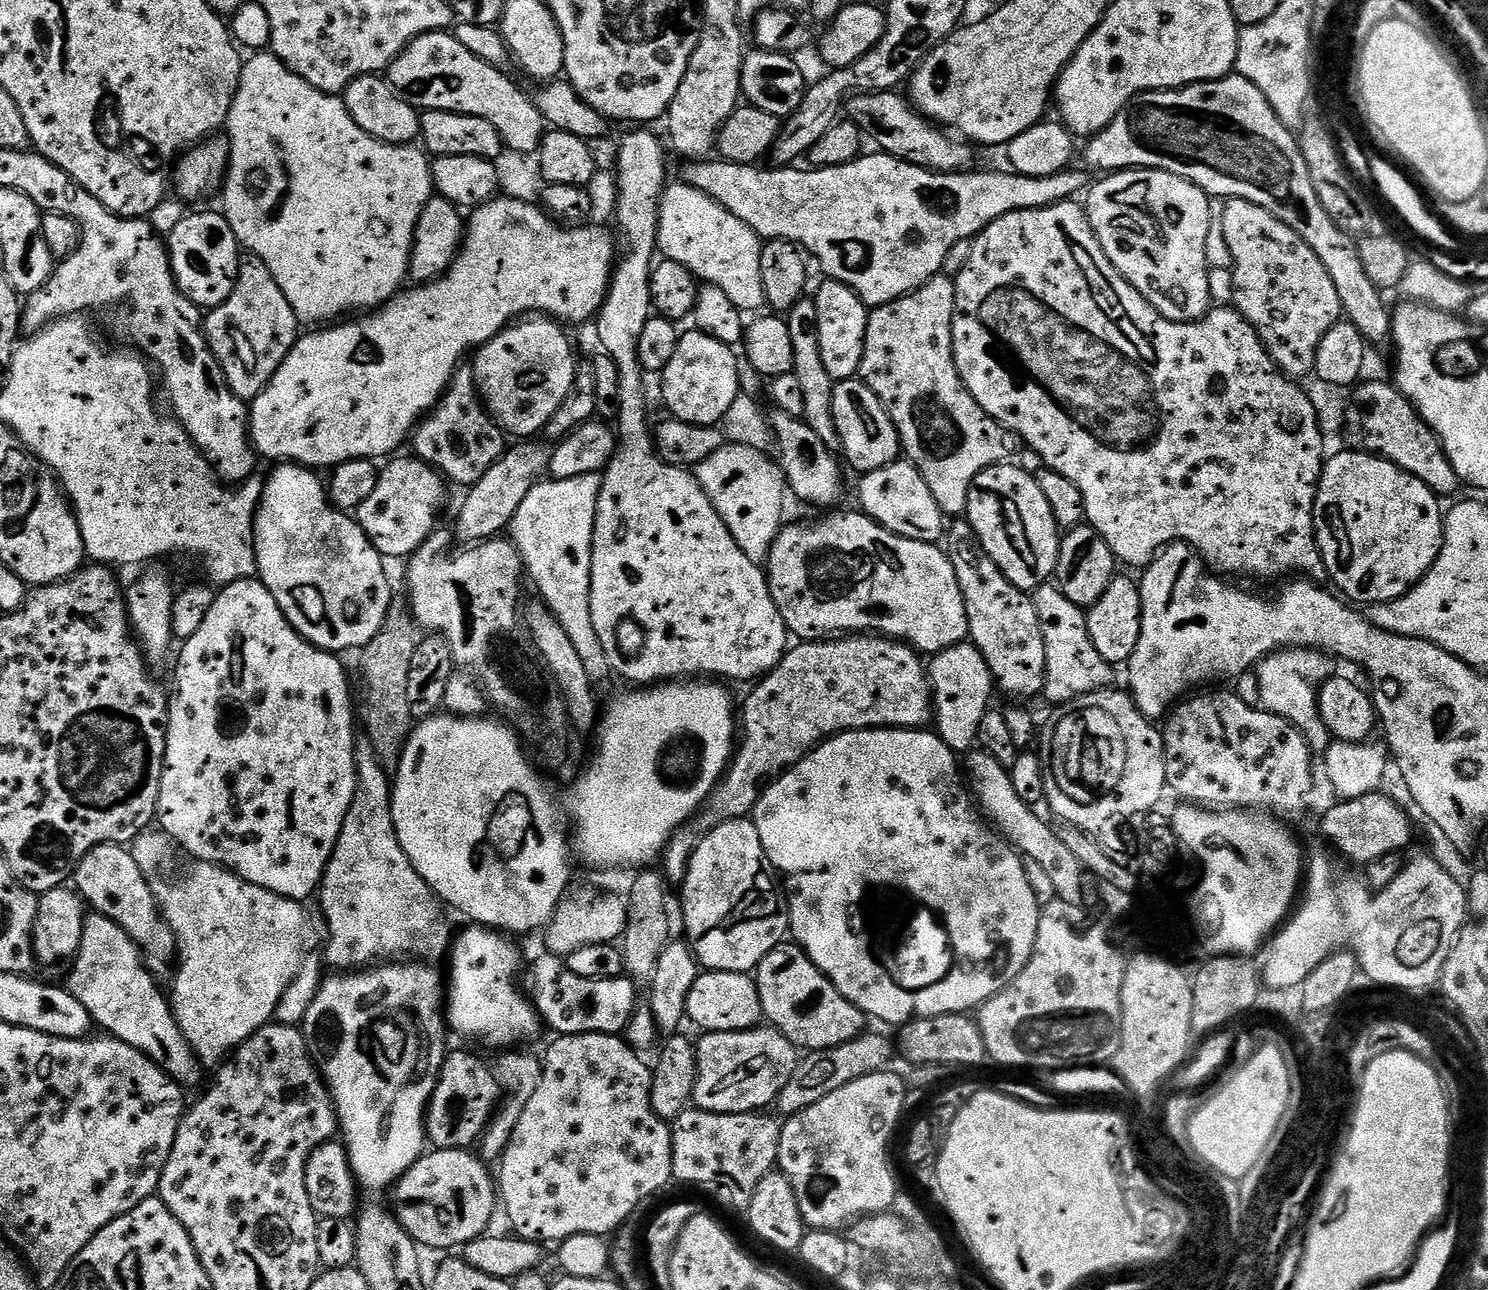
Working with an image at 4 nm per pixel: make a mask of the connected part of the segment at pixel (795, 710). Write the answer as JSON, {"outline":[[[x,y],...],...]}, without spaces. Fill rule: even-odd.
{"outline":[[[848,634],[843,638],[825,638],[800,642],[789,647],[782,662],[755,685],[744,700],[744,709],[738,712],[738,728],[742,735],[733,751],[732,762],[724,779],[708,796],[708,803],[695,817],[681,826],[662,853],[663,875],[669,881],[683,881],[688,859],[698,846],[703,833],[717,828],[727,820],[743,820],[756,807],[761,792],[788,769],[803,760],[818,744],[839,736],[842,732],[858,732],[861,728],[915,728],[923,729],[933,719],[932,685],[928,682],[925,661],[921,653],[907,644],[879,634]]]}

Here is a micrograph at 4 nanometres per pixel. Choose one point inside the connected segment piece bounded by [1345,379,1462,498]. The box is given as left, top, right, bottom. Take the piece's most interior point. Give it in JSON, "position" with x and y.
{"position":[1383,421]}

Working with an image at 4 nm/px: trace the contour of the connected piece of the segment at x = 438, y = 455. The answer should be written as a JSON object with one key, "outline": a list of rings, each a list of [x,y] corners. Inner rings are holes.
{"outline":[[[468,366],[456,369],[443,395],[420,420],[410,436],[415,459],[425,460],[445,481],[453,485],[464,484],[463,486],[477,484],[482,474],[486,474],[486,470],[490,470],[490,466],[498,462],[498,458],[506,451],[504,440],[506,441],[506,433],[489,416],[488,409],[484,407],[480,394],[476,391],[472,369]]]}

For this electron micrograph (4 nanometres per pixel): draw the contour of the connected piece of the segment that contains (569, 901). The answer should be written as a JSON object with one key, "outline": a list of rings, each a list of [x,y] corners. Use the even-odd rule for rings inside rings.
{"outline":[[[580,892],[575,898],[568,896],[559,902],[542,932],[549,955],[562,958],[588,945],[615,943],[623,937],[625,901],[606,892],[592,892]]]}

